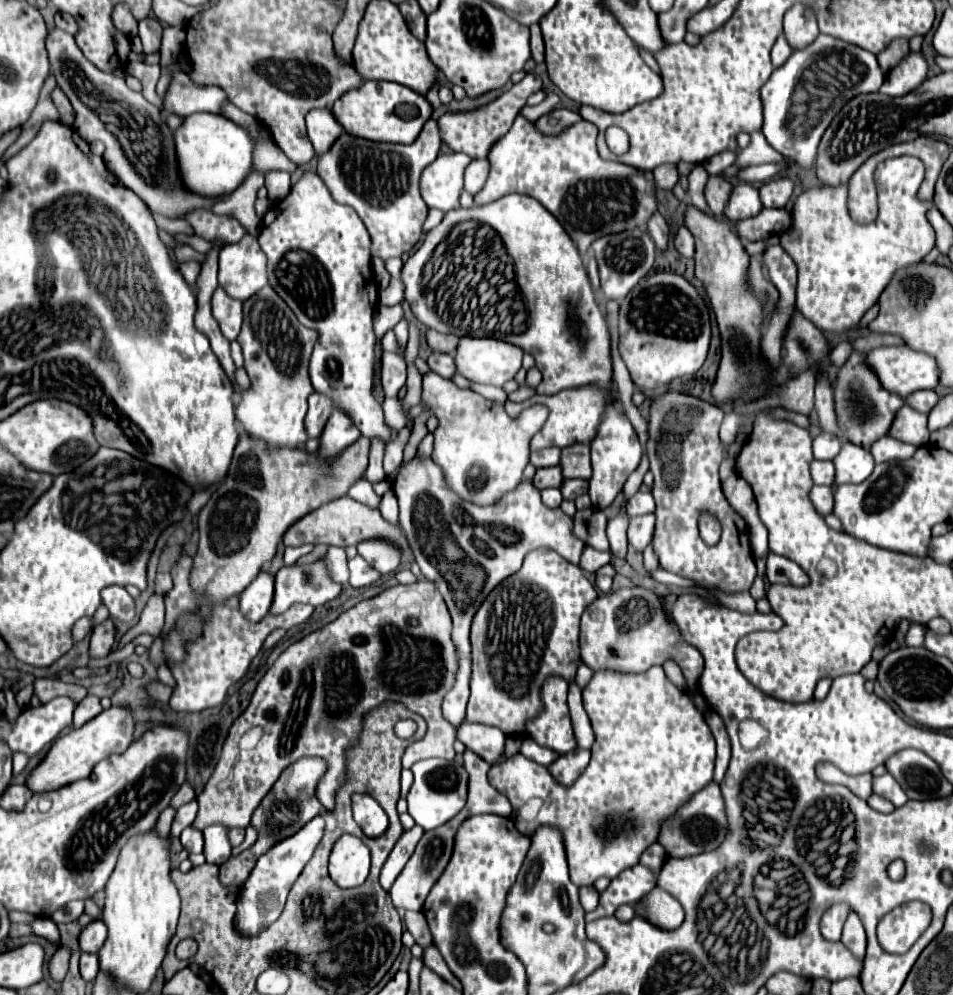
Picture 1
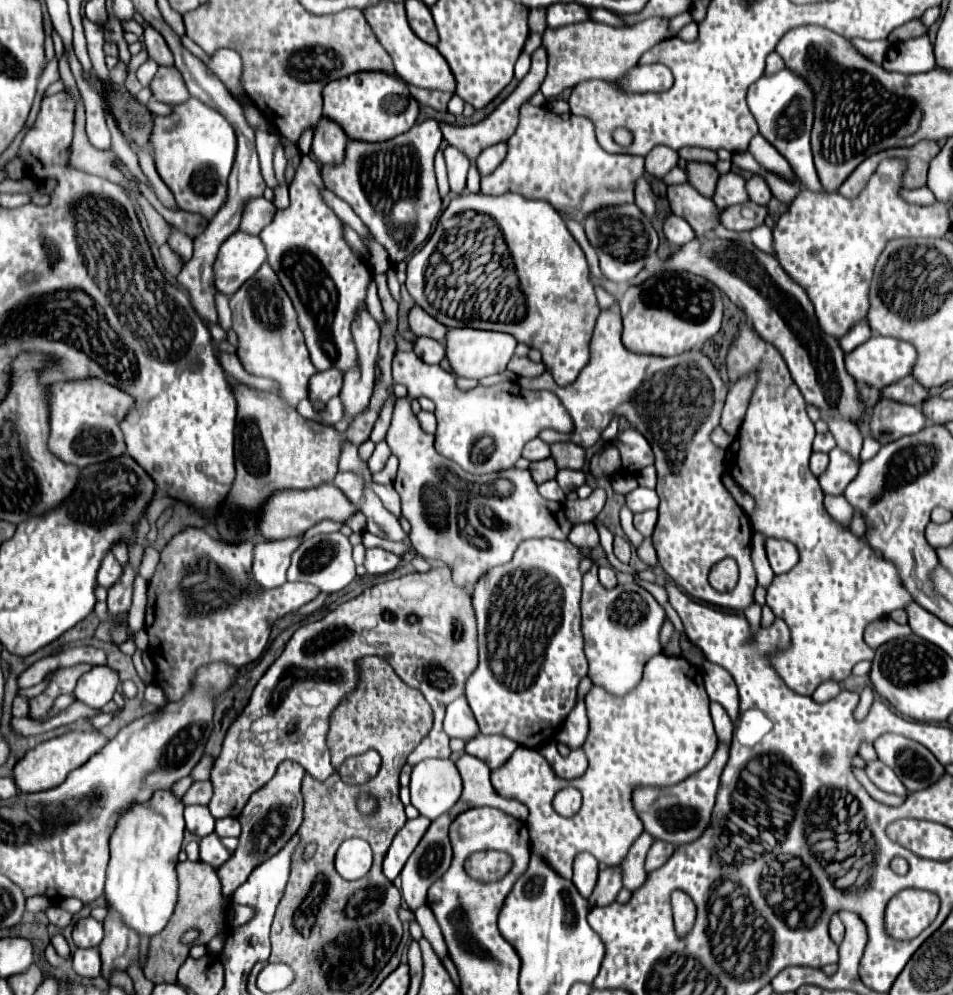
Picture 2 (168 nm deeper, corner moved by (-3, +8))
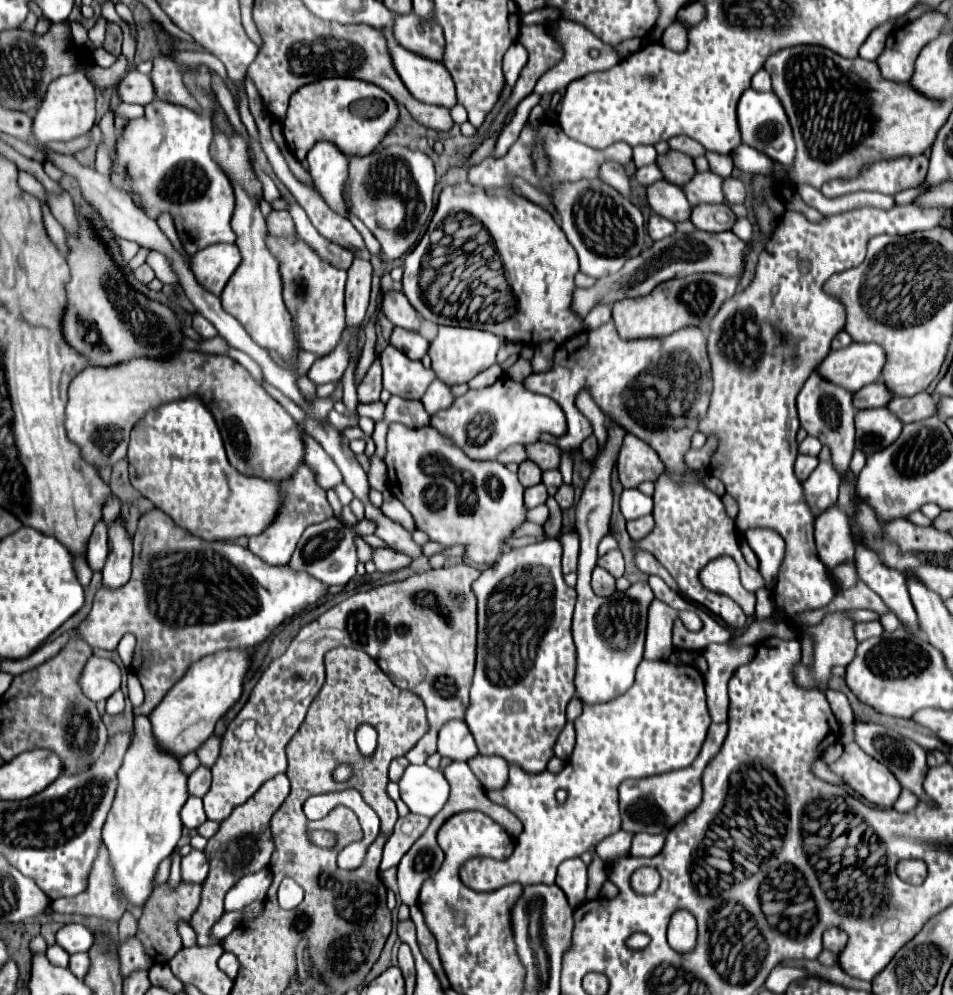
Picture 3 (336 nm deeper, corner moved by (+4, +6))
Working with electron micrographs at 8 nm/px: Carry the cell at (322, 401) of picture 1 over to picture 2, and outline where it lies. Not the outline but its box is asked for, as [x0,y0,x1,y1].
[309,368,343,402]

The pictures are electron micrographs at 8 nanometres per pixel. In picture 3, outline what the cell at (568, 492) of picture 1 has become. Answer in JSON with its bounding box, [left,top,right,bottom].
[542,470,562,496]

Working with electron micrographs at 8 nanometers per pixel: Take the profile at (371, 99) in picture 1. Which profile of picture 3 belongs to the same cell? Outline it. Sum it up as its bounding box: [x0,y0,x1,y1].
[282,78,398,162]

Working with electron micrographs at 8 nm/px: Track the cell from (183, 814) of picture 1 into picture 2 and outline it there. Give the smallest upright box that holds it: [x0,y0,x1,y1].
[183,780,213,806]

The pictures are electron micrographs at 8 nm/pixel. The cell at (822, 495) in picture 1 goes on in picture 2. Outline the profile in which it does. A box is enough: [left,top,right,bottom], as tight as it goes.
[825,496,853,530]

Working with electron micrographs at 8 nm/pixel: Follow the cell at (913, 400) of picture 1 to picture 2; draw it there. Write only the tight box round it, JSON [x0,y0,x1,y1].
[881,376,929,406]

